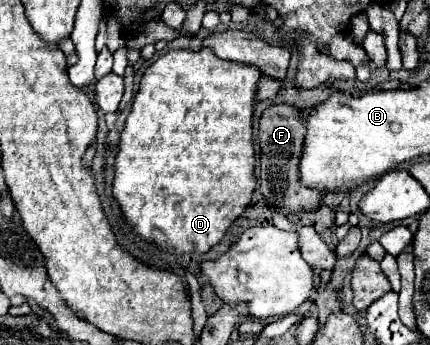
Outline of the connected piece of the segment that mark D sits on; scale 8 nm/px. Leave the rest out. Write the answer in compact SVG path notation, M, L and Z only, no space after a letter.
M208 49L168 51L144 71L140 91L120 135L112 179L112 195L126 223L144 241L170 255L204 255L224 237L232 221L242 215L256 185L252 103L258 77L258 67L224 61Z

